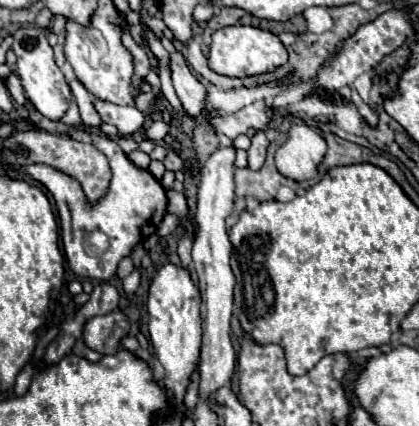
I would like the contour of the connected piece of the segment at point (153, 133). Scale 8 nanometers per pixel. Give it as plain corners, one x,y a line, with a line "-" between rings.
153,122
149,128
145,128
143,130
143,136
147,138
147,140
153,140
153,142
161,142
163,138
165,138
165,134
169,132
169,124
165,124
165,122

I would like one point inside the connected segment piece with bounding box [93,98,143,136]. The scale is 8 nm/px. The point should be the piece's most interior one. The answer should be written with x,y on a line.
128,119

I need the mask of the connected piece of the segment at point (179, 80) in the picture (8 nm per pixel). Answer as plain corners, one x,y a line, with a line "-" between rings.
181,52
169,54
169,70
171,70
171,80
175,86
175,92
189,116
199,116
203,112
203,100
205,100
205,88
197,78
191,74
185,58

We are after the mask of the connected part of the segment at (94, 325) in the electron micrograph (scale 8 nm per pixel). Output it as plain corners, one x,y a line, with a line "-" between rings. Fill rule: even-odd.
123,312
93,316
83,326
85,344
99,354
115,354
121,348
121,340
127,334
129,334
129,320

